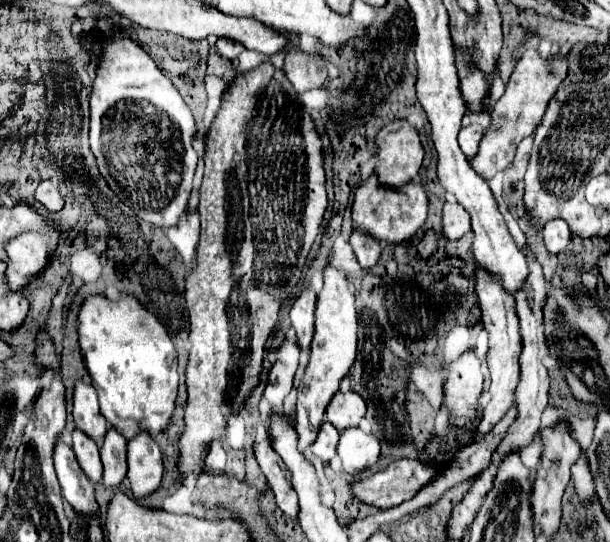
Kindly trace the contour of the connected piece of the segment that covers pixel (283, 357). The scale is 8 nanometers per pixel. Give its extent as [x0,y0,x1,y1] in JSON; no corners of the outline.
[264,339,300,413]

